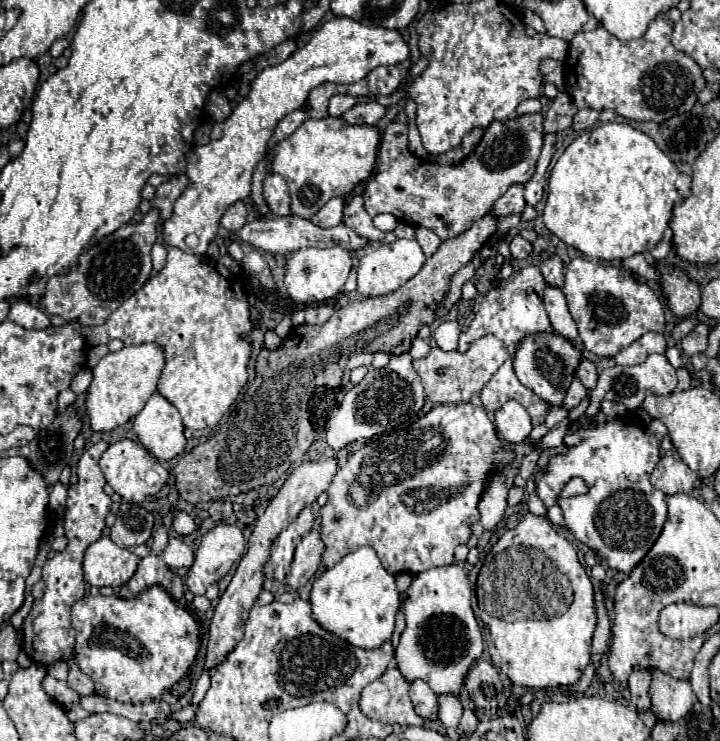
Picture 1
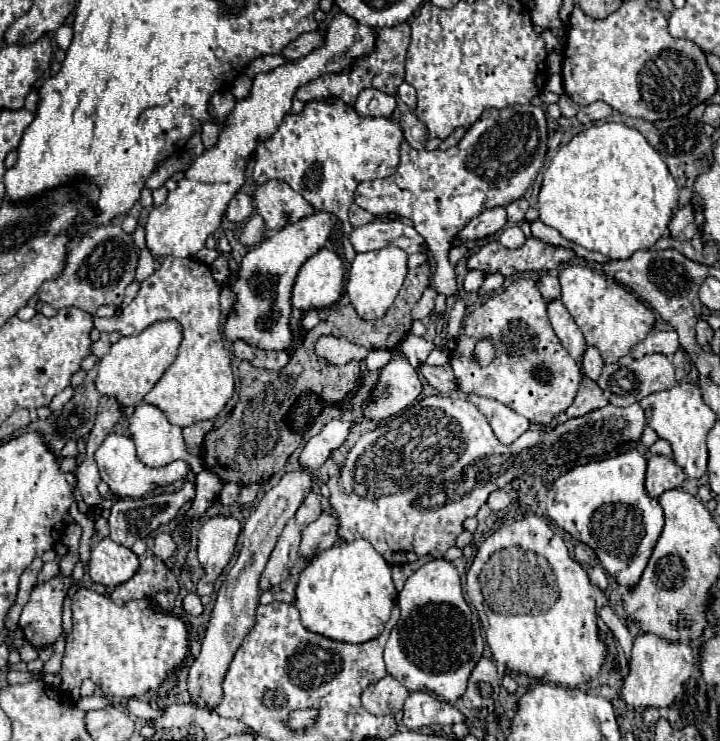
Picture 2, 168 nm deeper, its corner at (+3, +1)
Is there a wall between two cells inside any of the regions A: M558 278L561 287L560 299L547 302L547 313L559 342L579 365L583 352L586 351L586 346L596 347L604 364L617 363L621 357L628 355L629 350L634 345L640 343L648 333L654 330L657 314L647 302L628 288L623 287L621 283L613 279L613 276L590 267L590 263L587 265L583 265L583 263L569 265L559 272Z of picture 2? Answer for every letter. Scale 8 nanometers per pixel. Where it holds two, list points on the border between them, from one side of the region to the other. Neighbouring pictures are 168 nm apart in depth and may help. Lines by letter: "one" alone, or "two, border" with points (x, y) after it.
A: two, border (560, 299), (581, 331), (586, 345)

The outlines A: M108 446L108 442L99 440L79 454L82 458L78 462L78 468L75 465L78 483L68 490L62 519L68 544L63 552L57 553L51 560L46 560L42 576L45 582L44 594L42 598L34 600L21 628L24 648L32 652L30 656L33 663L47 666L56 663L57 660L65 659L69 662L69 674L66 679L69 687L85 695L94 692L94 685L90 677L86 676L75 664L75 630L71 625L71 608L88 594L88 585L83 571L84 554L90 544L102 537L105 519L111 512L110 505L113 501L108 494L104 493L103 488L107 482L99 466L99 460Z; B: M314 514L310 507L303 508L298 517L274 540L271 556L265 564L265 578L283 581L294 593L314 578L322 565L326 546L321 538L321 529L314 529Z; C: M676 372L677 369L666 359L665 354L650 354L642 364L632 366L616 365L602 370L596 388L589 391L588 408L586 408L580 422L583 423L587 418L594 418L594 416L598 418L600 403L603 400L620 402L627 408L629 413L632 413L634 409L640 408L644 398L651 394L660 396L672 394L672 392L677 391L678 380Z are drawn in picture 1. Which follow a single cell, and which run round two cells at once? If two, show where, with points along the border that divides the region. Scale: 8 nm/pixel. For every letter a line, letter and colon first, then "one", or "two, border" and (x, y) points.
A: one
B: two, border (313, 528), (295, 546), (293, 558), (284, 581)
C: one

